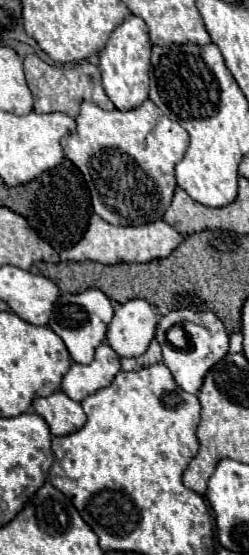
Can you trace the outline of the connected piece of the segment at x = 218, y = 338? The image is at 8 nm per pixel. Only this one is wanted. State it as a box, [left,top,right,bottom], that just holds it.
[155,310,229,394]

